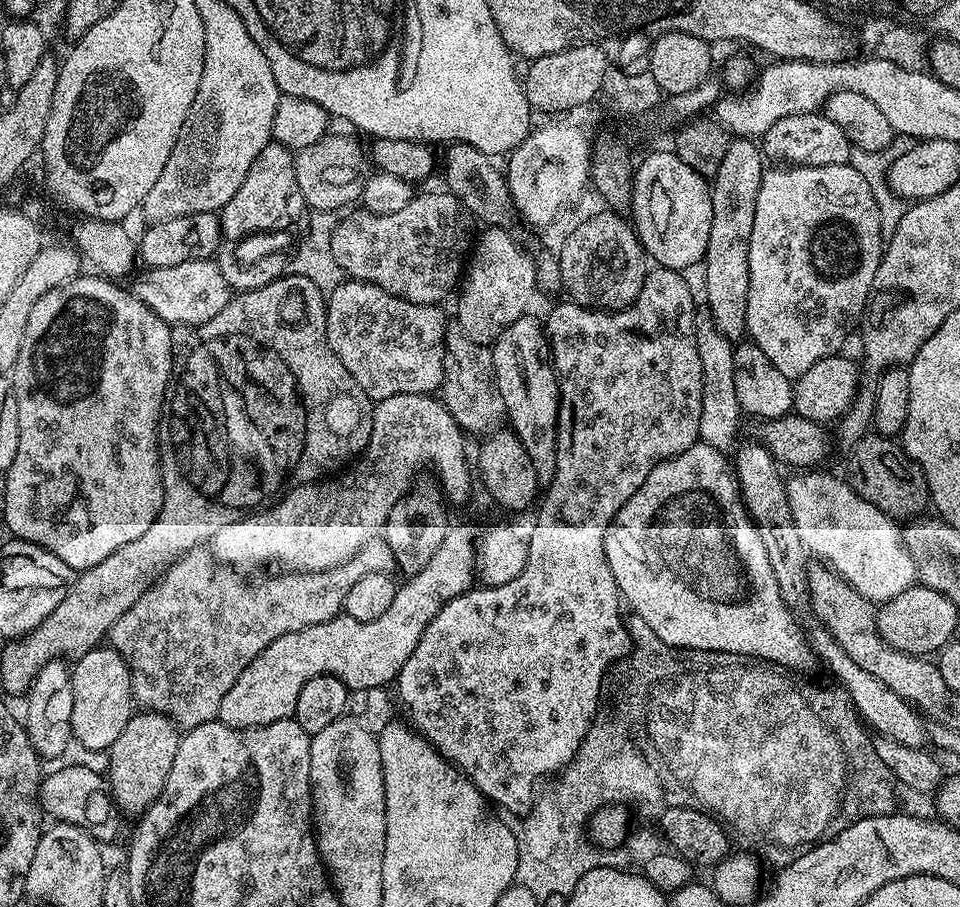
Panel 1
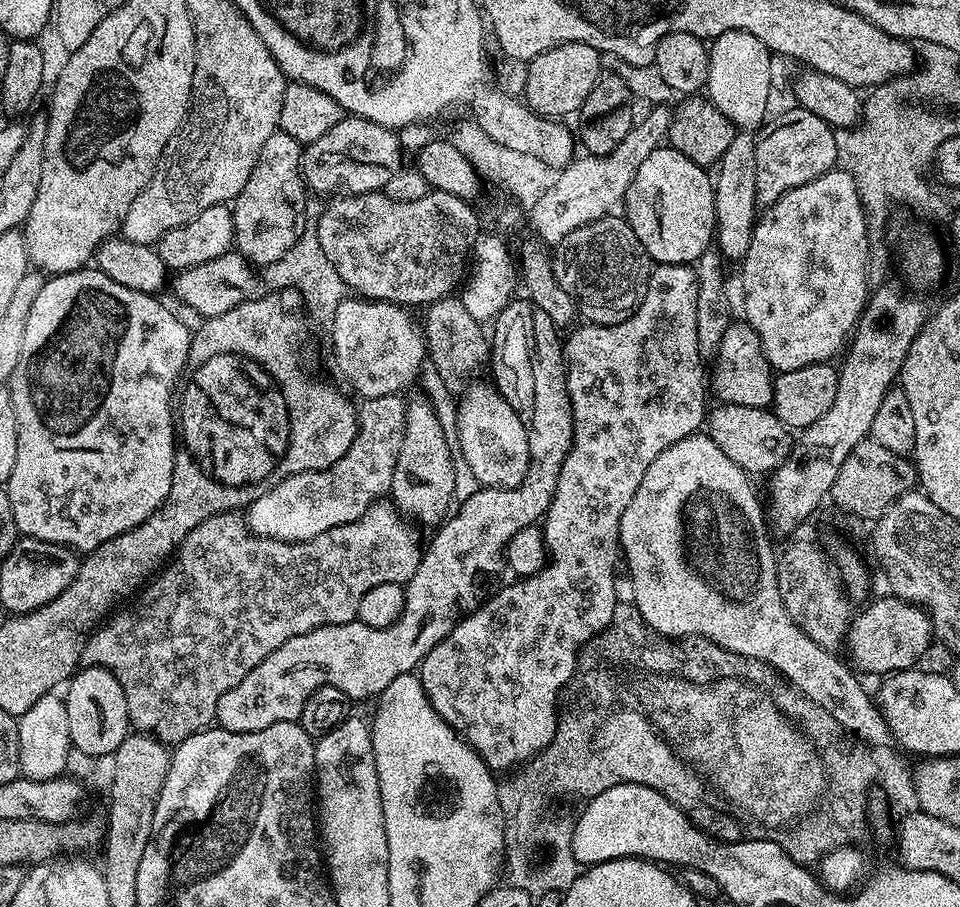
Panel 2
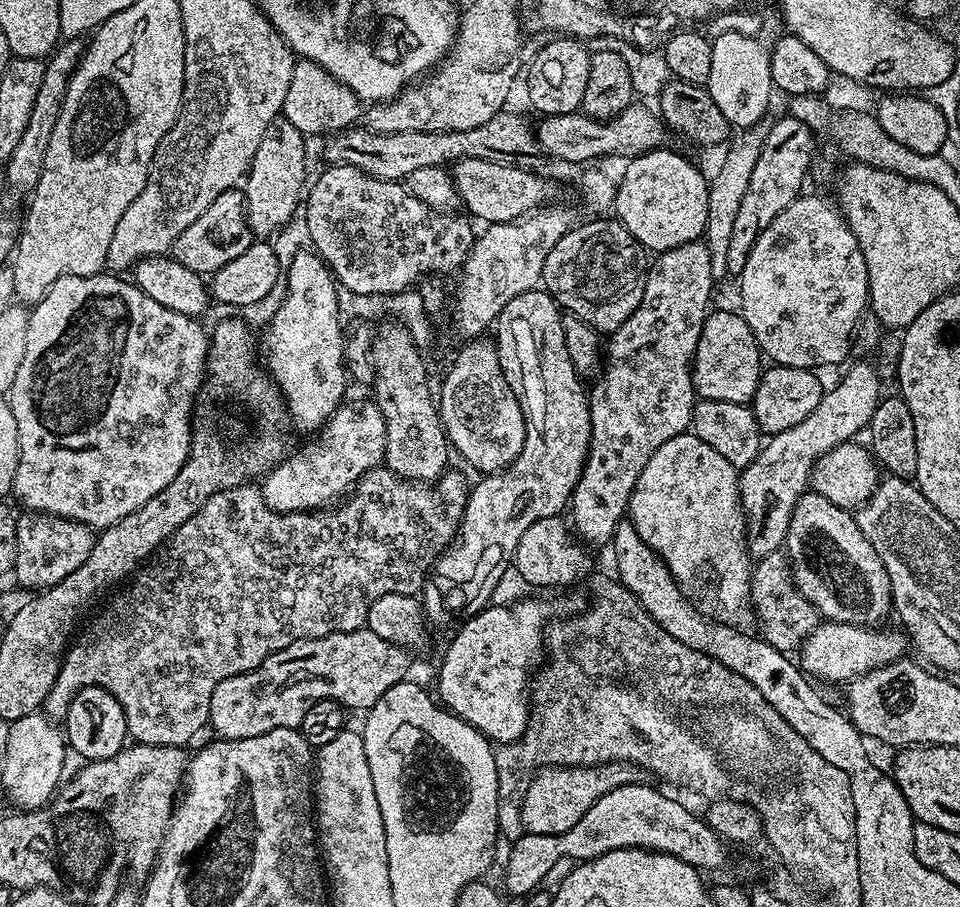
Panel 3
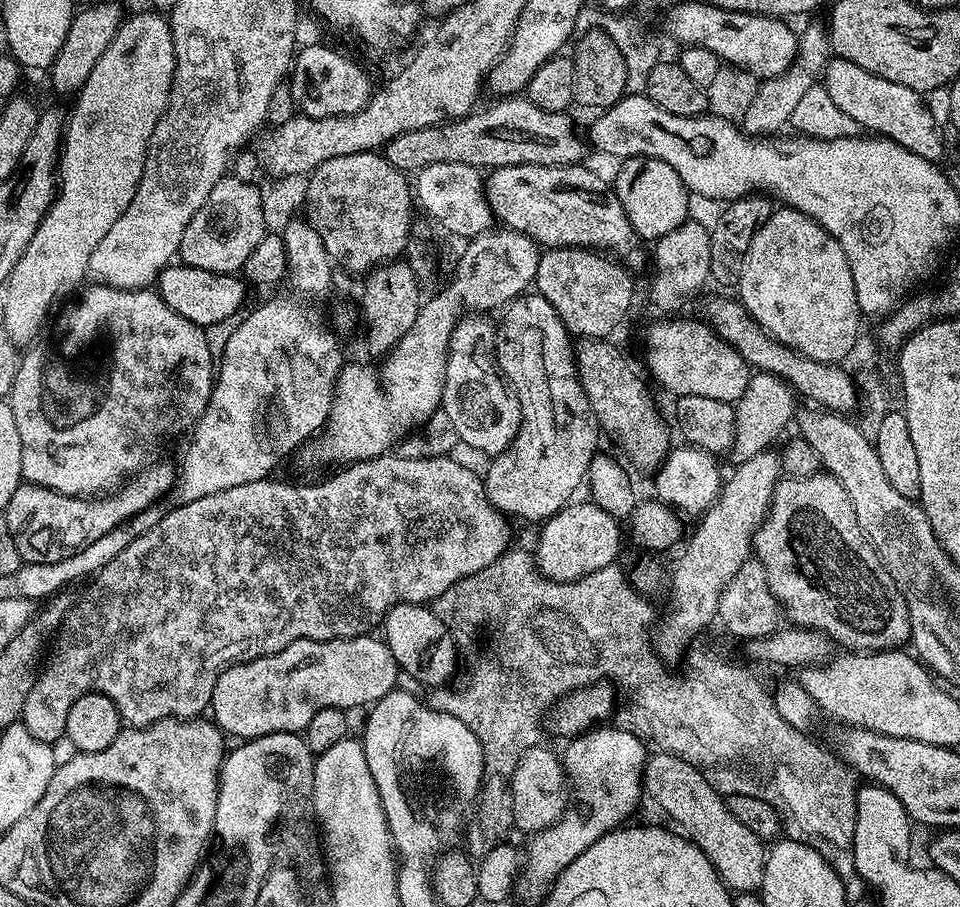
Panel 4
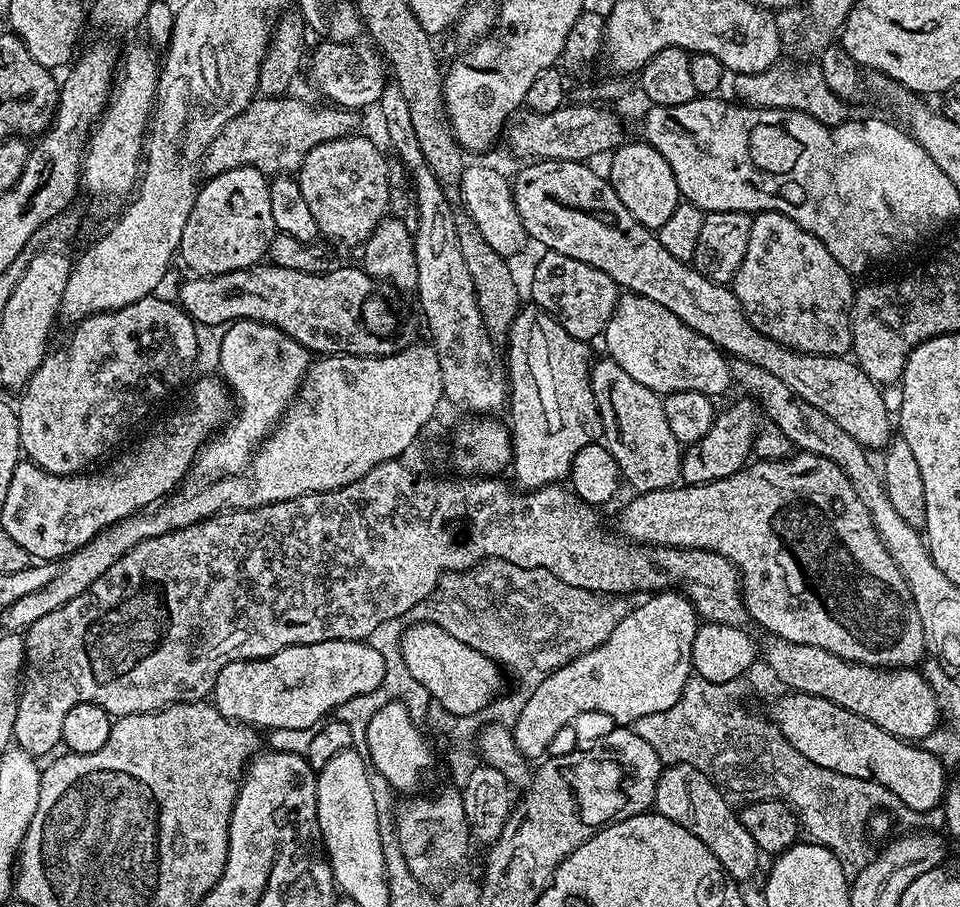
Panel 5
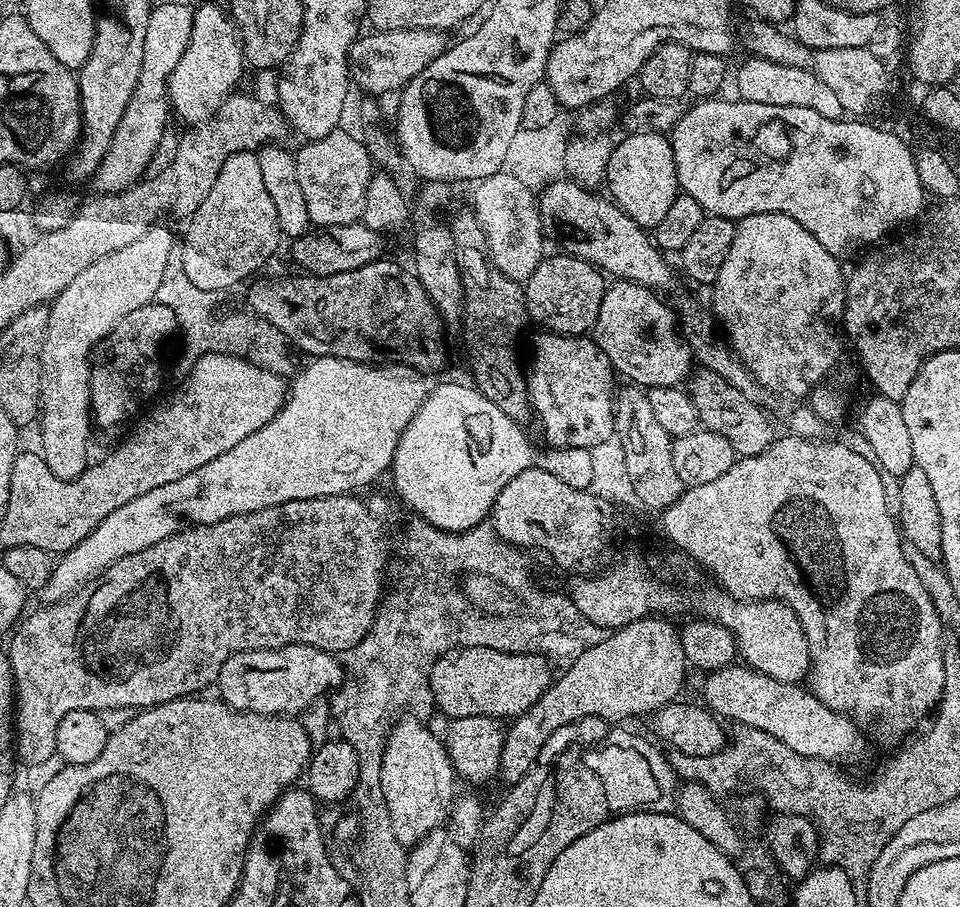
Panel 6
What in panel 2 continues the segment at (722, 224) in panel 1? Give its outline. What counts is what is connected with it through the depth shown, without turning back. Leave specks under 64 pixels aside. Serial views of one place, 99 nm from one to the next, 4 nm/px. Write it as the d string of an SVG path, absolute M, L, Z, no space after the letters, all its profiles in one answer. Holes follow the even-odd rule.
M738 130L733 142L730 142L720 163L717 165L713 183L715 190L715 216L716 235L714 242L717 251L727 261L743 261L749 250L752 229L758 216L758 205L756 202L757 190L757 137L753 131ZM739 150L746 150L742 154ZM757 211L757 212L756 212Z

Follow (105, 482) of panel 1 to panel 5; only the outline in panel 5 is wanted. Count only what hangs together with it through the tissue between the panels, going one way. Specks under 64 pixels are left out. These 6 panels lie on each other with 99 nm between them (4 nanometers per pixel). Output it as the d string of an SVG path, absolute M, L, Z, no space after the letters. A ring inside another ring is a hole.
M153 294L142 298L138 302L134 302L125 308L115 308L113 312L98 312L94 316L85 316L79 321L80 324L73 332L72 337L68 340L65 348L49 351L48 355L38 366L38 370L30 378L30 382L19 393L20 404L16 408L16 417L18 418L18 426L20 427L20 447L23 455L31 460L33 464L39 466L42 470L46 470L50 474L58 474L59 476L75 476L83 473L87 464L92 464L111 444L116 444L136 423L139 422L140 416L144 416L148 412L148 404L152 404L155 400L163 398L167 392L172 392L175 388L180 388L184 383L189 383L188 375L192 372L192 367L196 364L196 355L200 352L200 340L196 337L198 325L195 320L191 320L179 303L162 300L159 295Z

